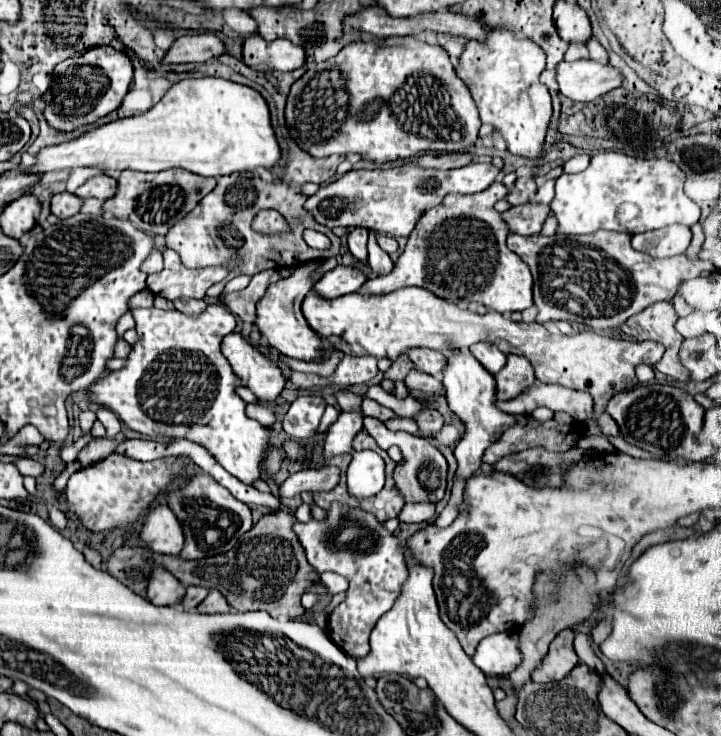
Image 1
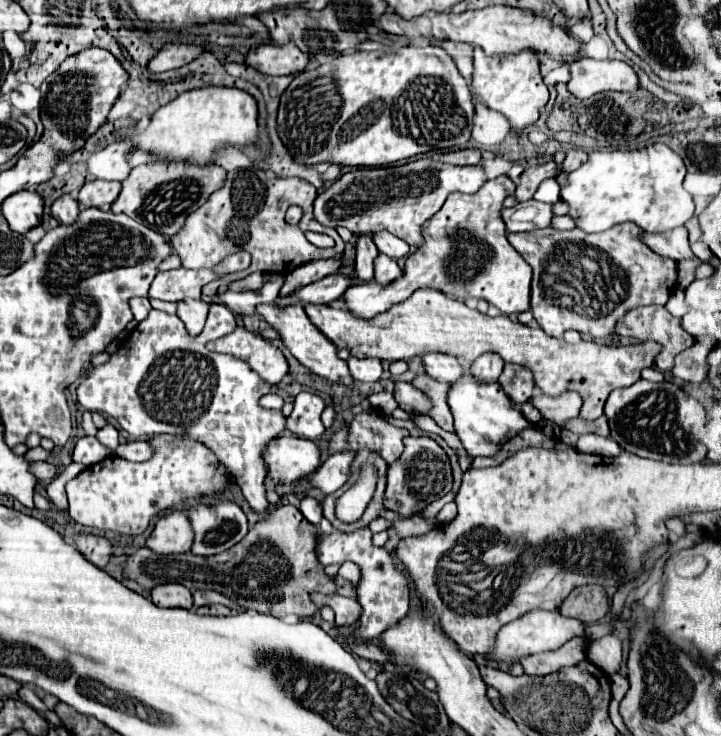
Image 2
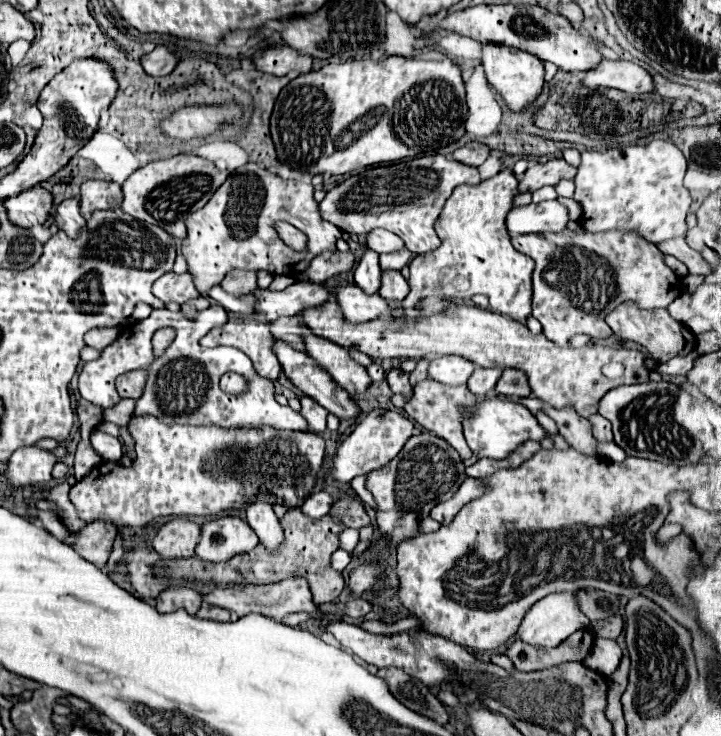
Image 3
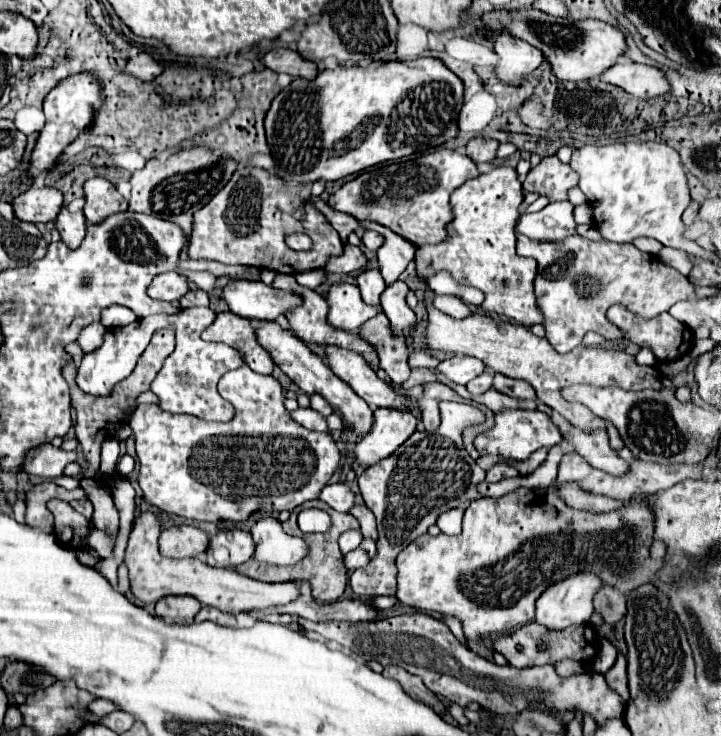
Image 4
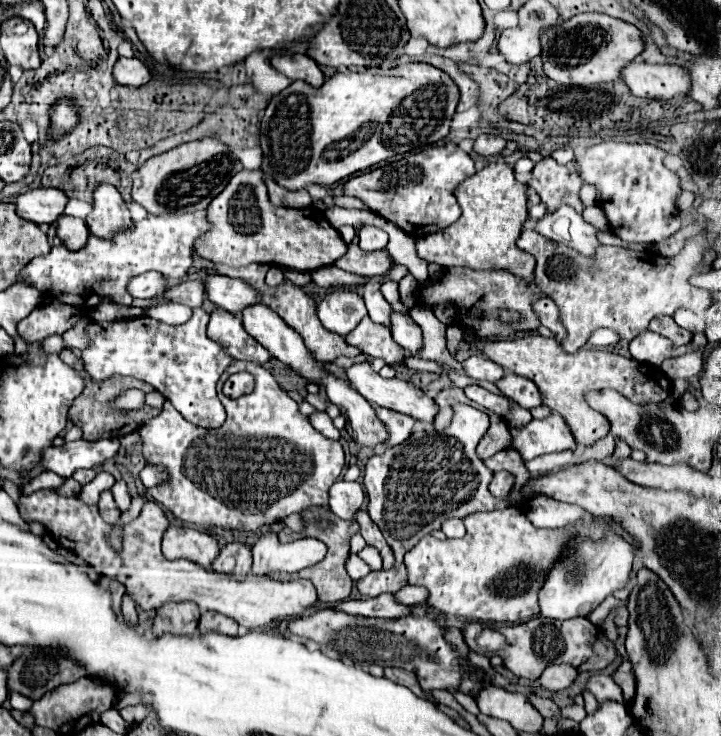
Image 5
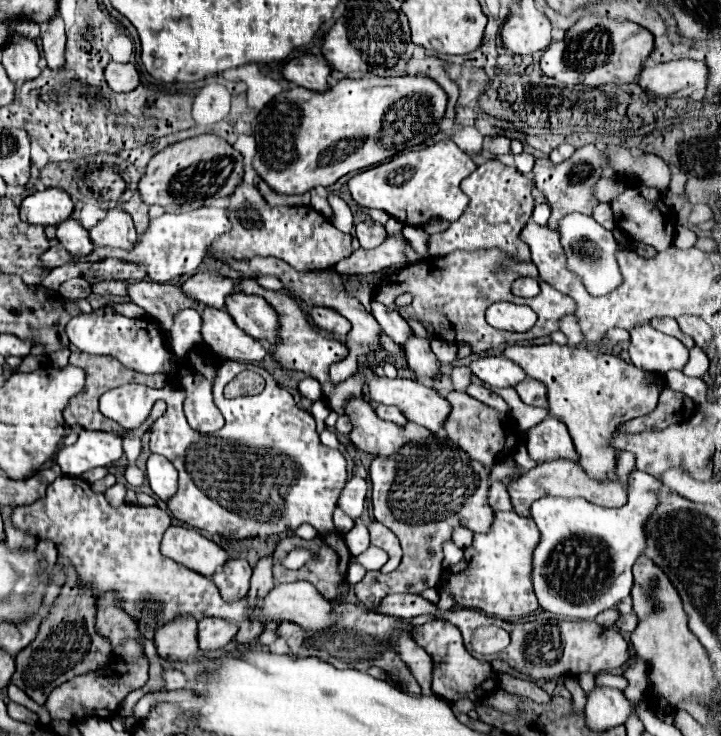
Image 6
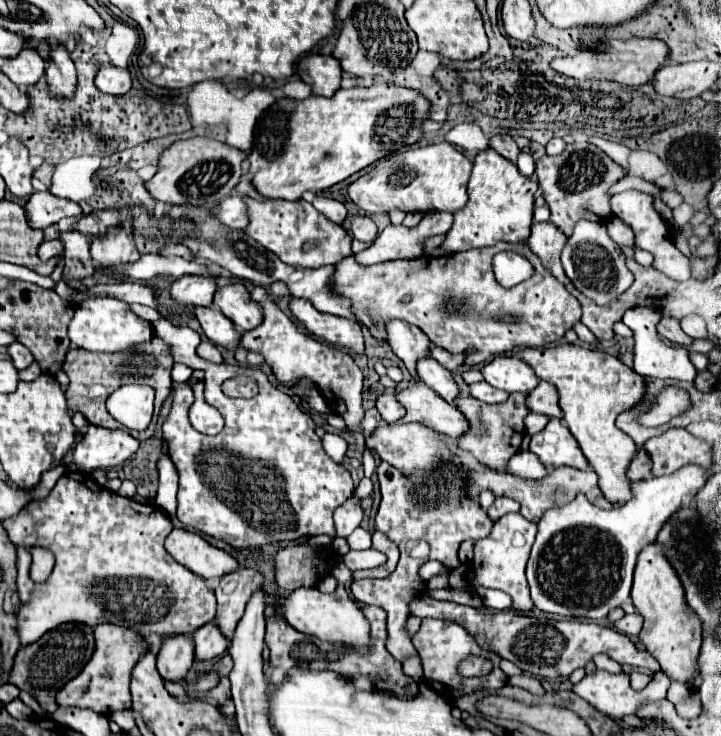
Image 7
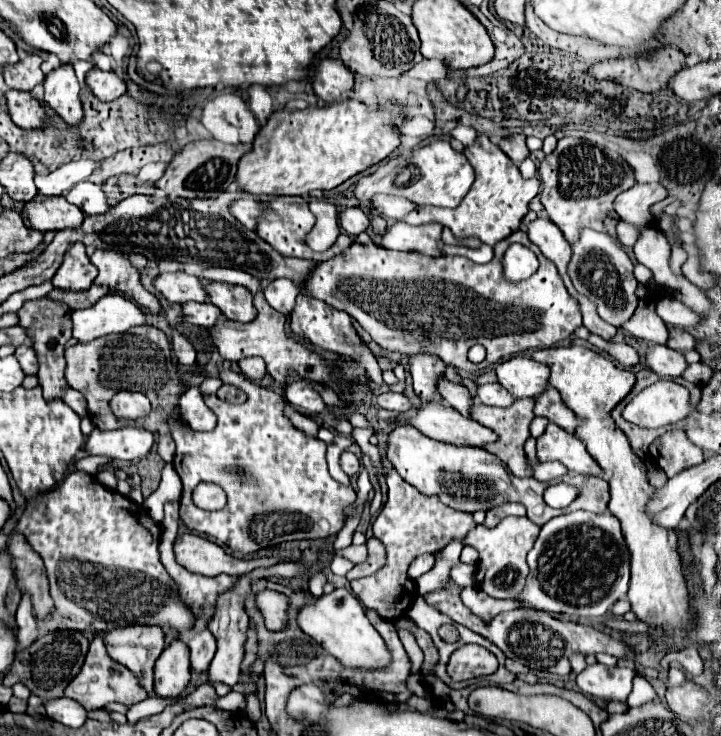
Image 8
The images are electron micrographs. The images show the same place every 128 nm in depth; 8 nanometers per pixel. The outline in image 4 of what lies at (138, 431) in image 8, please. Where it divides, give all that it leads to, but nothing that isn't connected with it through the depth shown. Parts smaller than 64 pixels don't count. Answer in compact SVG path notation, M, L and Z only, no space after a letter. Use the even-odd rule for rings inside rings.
M104 440L102 442L102 472L114 474L118 462L118 440ZM42 444L42 446L36 446L34 450L26 452L20 468L22 468L22 472L26 472L30 476L58 478L58 476L62 476L64 466L70 462L76 462L76 452L64 452L50 444Z

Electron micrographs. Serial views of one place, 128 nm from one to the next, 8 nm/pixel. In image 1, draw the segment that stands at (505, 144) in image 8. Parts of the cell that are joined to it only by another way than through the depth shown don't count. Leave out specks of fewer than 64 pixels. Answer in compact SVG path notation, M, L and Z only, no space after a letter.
M446 154L446 156L420 156L418 168L436 168L436 170L452 170L462 168L472 162L472 154Z

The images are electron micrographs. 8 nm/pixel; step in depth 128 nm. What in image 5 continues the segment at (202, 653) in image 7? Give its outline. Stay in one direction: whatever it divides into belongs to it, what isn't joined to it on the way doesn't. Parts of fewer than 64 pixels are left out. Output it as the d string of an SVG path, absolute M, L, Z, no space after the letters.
M204 612L198 622L198 632L200 634L220 632L226 636L238 636L238 622L234 622L232 618L226 618L224 614L218 614L218 612Z

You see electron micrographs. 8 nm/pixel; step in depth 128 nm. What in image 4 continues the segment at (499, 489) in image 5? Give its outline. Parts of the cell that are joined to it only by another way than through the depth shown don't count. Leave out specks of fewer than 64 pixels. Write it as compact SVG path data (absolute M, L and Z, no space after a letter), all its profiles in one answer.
M496 464L486 472L486 482L500 482L504 478L516 478L520 472L510 464Z

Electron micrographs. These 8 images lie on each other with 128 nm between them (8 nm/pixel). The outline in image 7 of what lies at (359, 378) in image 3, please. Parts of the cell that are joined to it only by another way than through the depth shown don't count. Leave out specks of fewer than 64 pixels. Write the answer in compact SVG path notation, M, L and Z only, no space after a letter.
M412 384L404 390L398 390L396 398L406 408L406 414L391 424L418 422L452 438L458 438L468 430L464 414L456 406L440 398L426 384Z

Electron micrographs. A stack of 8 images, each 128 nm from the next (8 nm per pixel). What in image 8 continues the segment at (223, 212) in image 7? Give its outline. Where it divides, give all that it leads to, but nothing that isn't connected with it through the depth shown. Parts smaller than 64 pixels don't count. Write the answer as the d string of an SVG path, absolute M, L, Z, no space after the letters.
M248 194L248 196L244 196L244 198L232 202L230 214L232 214L238 222L242 222L242 226L246 226L248 230L254 230L256 218L262 216L260 202L258 202L258 198L254 198L252 194Z

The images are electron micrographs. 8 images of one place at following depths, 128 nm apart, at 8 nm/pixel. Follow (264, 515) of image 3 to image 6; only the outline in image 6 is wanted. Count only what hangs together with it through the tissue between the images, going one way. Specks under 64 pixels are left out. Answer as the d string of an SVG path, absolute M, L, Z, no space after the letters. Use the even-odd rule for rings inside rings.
M294 548L294 550L290 550L282 560L280 560L280 564L284 566L284 568L288 568L288 570L300 570L306 562L310 562L314 558L314 552L312 550L308 550L308 548ZM262 556L252 572L252 580L250 580L250 604L254 606L258 598L262 598L264 594L268 594L268 590L272 590L274 582L272 582L272 568L274 568L274 556Z

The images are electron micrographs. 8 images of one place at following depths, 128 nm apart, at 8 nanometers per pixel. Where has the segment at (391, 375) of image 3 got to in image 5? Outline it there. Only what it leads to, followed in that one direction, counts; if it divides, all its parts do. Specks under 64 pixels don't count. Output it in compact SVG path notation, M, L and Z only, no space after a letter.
M368 316L346 336L346 342L350 346L360 348L370 358L382 358L386 366L404 366L406 350L402 350L392 340L390 330L386 326L370 322Z

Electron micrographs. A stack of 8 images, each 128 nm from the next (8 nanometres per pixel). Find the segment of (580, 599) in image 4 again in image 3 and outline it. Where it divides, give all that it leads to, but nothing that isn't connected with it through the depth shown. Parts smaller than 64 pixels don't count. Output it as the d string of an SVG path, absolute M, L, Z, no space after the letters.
M564 592L564 594L550 594L546 598L542 598L540 602L536 602L524 616L522 624L516 630L516 640L526 642L530 646L542 646L542 648L550 648L550 646L558 646L558 642L564 642L570 634L584 630L590 624L590 620L578 610L576 600L574 600L574 592Z

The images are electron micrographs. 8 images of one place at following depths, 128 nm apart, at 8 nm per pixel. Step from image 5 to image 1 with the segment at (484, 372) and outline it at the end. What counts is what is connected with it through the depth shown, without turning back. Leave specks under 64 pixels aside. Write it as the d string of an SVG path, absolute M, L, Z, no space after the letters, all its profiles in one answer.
M410 348L406 354L414 362L416 370L432 374L432 376L440 374L446 366L446 358L440 352L430 350L430 348Z

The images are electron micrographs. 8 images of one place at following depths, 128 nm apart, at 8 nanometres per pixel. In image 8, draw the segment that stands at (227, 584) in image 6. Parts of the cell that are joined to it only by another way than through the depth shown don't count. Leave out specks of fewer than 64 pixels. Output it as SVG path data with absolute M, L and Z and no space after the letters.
M292 562L276 564L276 566L270 566L270 568L256 568L256 570L248 572L248 574L238 576L234 586L228 592L222 592L222 596L218 596L216 612L214 612L212 620L208 622L208 628L216 636L216 642L218 642L218 652L216 652L216 656L214 656L214 660L212 660L210 668L208 668L210 680L222 682L222 684L228 684L228 686L238 684L238 680L240 680L240 662L242 662L242 654L244 654L242 648L244 648L244 642L246 642L246 626L248 626L248 620L250 620L246 610L244 610L244 602L246 602L248 594L252 594L250 584L258 582L260 578L270 578L270 576L294 578L294 576L298 576L302 572L304 572L302 564L292 564Z

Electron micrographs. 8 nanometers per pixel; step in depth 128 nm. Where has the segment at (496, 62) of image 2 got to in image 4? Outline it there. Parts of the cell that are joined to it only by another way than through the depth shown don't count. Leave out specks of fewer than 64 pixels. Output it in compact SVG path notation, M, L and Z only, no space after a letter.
M508 34L494 36L494 52L500 58L494 66L494 74L510 86L520 86L526 76L544 62L544 56L538 48Z

